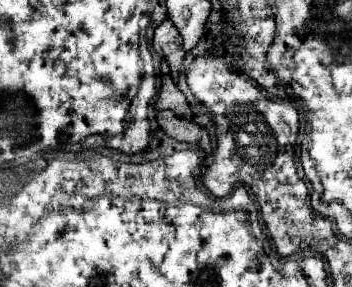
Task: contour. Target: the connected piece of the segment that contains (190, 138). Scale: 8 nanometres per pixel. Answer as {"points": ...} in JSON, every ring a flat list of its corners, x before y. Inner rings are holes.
{"points":[[169,110,157,112,157,122,165,130,167,136,171,136,173,140,179,140,179,142,197,144,201,138,207,136,207,130,203,126,199,126,199,124,195,124,191,120,179,118,179,116,171,114]]}

